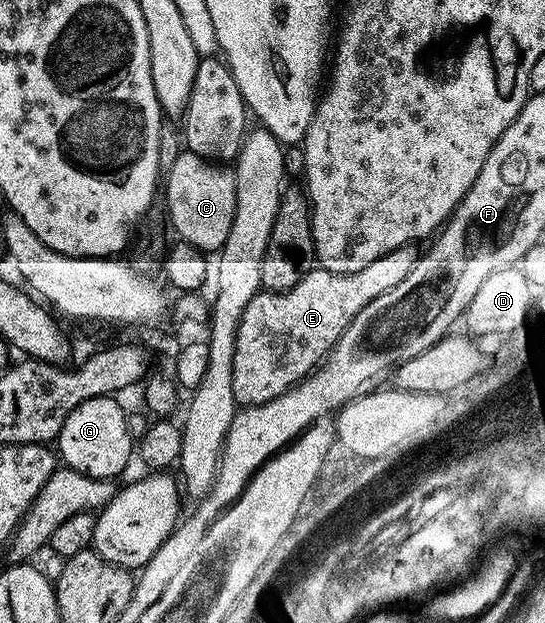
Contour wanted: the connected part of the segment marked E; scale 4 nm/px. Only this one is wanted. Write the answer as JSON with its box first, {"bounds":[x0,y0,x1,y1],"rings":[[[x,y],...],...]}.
{"bounds":[232,243,420,407],"rings":[[[414,243],[402,245],[396,251],[368,263],[364,271],[355,273],[333,273],[327,269],[315,267],[287,293],[258,292],[248,303],[236,331],[232,383],[235,402],[242,407],[263,405],[276,399],[286,390],[294,388],[333,349],[358,312],[363,311],[368,303],[384,295],[390,288],[396,287],[408,276],[419,259],[420,249],[418,248],[419,246]]]}

